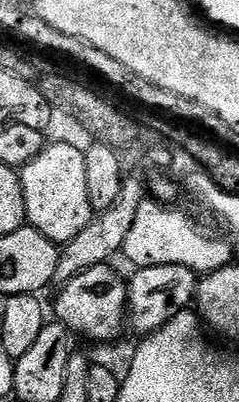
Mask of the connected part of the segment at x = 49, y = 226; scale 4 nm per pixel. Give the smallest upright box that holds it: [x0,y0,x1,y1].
[19,142,93,244]

